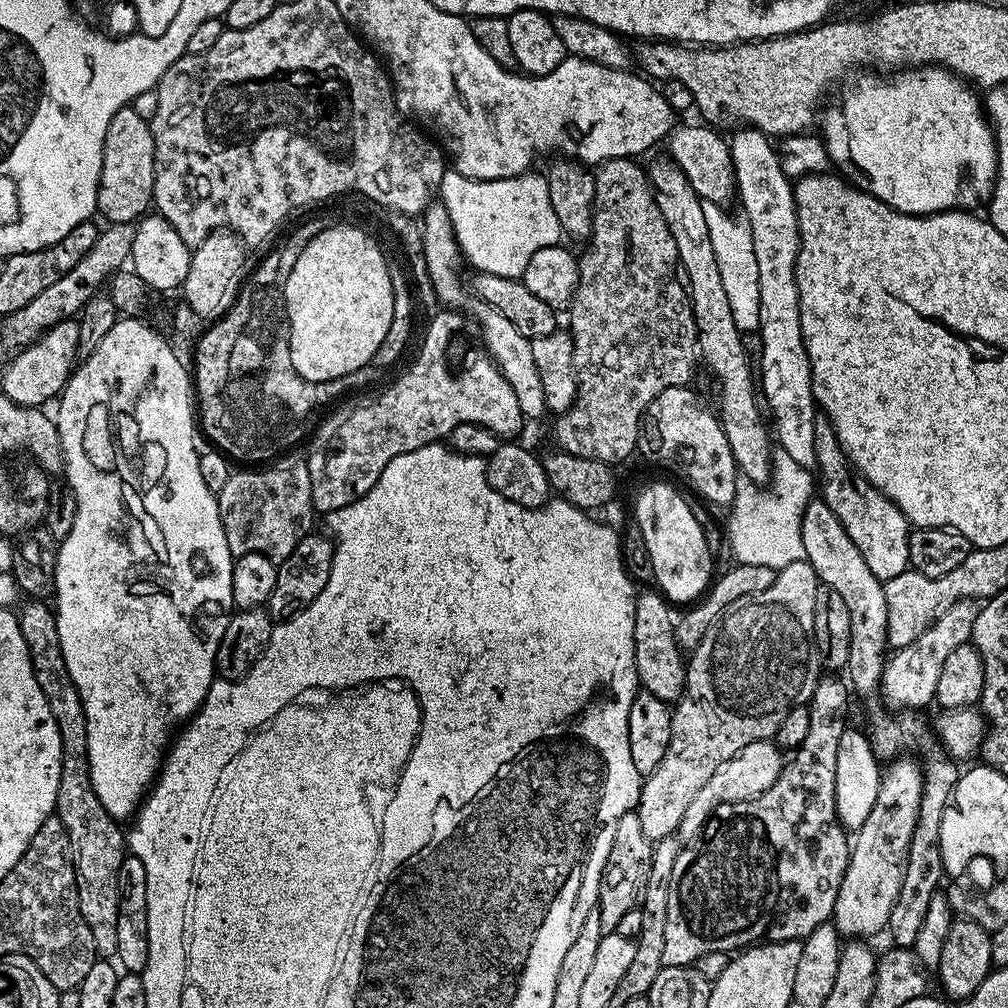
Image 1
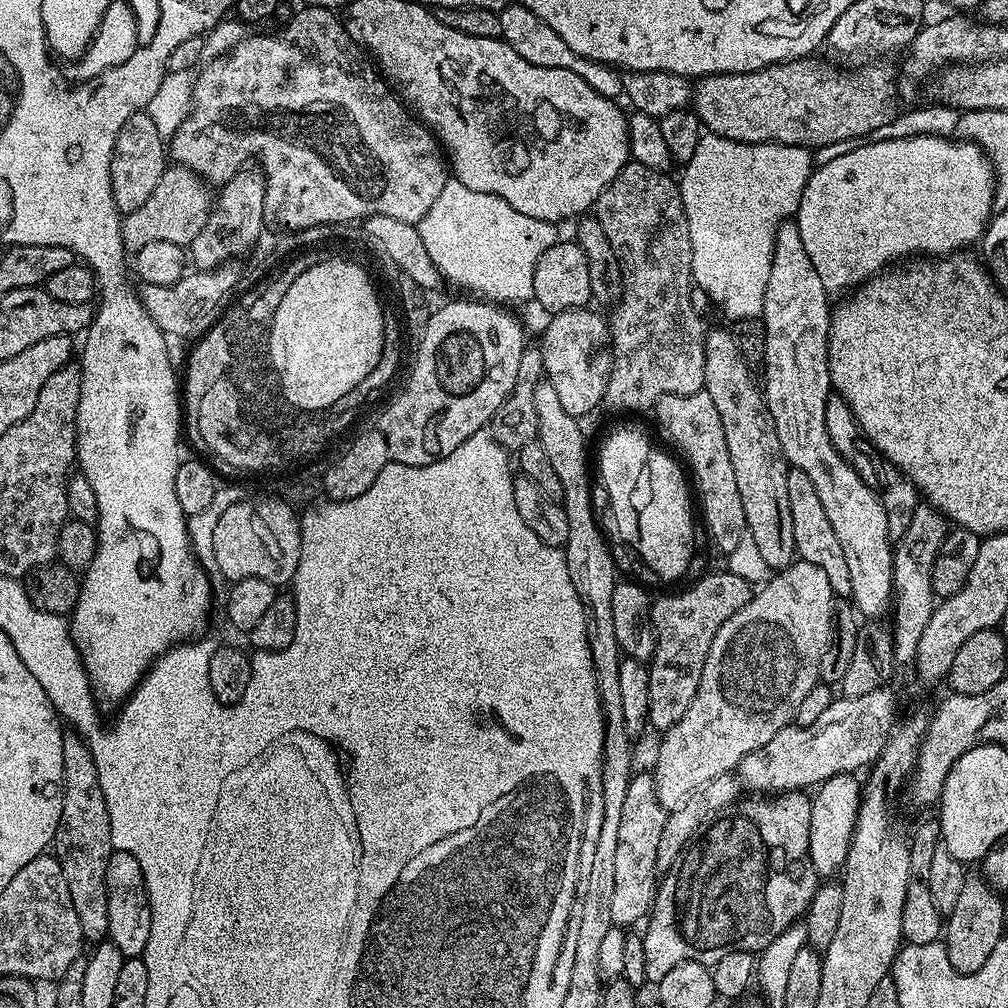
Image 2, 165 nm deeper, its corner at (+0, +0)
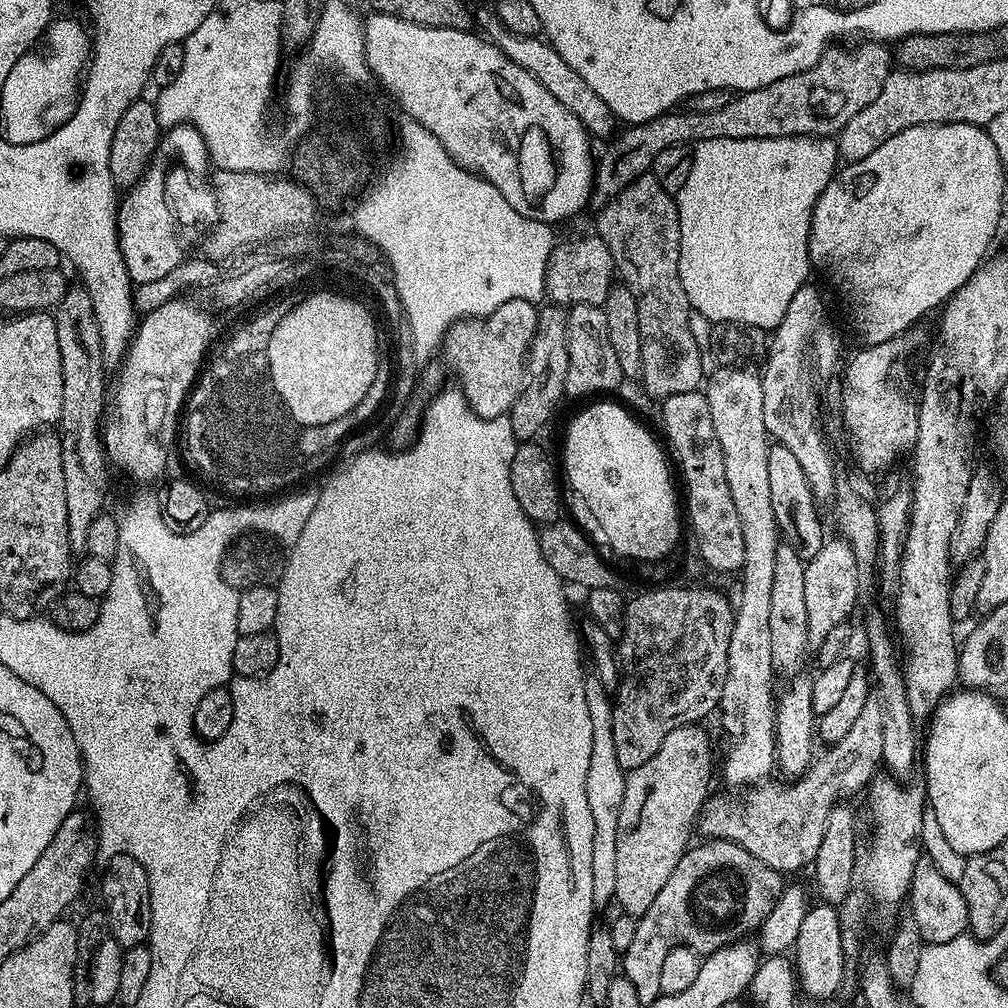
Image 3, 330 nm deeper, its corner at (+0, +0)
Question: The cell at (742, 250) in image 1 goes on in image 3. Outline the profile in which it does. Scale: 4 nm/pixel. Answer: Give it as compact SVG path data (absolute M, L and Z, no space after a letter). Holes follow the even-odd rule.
M783 136L782 138L710 138L692 148L692 165L690 174L680 192L675 193L678 222L680 223L680 257L678 258L678 274L682 278L682 290L686 290L686 298L691 311L705 316L708 322L726 322L748 325L763 330L774 330L782 322L786 314L786 306L790 306L790 298L798 294L798 290L809 283L810 261L808 258L808 239L810 238L810 222L812 211L826 186L838 171L837 141L832 138L818 136Z

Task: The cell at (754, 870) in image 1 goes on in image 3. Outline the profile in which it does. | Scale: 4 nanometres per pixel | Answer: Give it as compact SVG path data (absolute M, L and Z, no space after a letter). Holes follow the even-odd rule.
M723 838L715 839L709 844L700 844L697 848L696 845L689 847L678 866L674 866L674 874L670 874L666 886L662 886L662 891L650 910L646 910L646 914L637 919L630 950L622 954L622 975L634 986L641 1006L650 1006L662 994L658 974L662 970L662 961L671 948L683 946L697 954L707 954L733 944L736 940L745 939L750 934L748 932L753 933L759 929L780 896L781 873L754 858L754 854L747 852L741 844Z

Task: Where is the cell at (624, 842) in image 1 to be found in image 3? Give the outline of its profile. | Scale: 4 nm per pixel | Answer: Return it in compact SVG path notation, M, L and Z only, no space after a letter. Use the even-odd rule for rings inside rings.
M700 724L678 726L678 730L670 730L658 746L658 754L650 758L650 762L642 762L642 766L631 769L626 775L626 794L622 798L622 810L618 813L618 879L614 890L615 903L620 903L619 911L625 916L640 917L650 910L650 906L658 898L662 886L666 886L670 874L674 874L674 866L684 857L690 847L688 839L692 836L692 824L700 819L700 811L704 809L704 801L710 795L712 784L712 740L708 732Z

